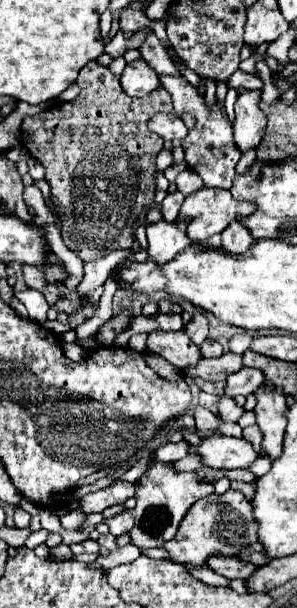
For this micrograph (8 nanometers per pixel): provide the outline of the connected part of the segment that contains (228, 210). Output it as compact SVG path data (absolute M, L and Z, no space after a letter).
M200 188L184 200L180 220L188 220L186 234L192 242L204 242L212 234L220 234L232 220L252 212L254 204L238 202L230 192L220 192L218 188Z

